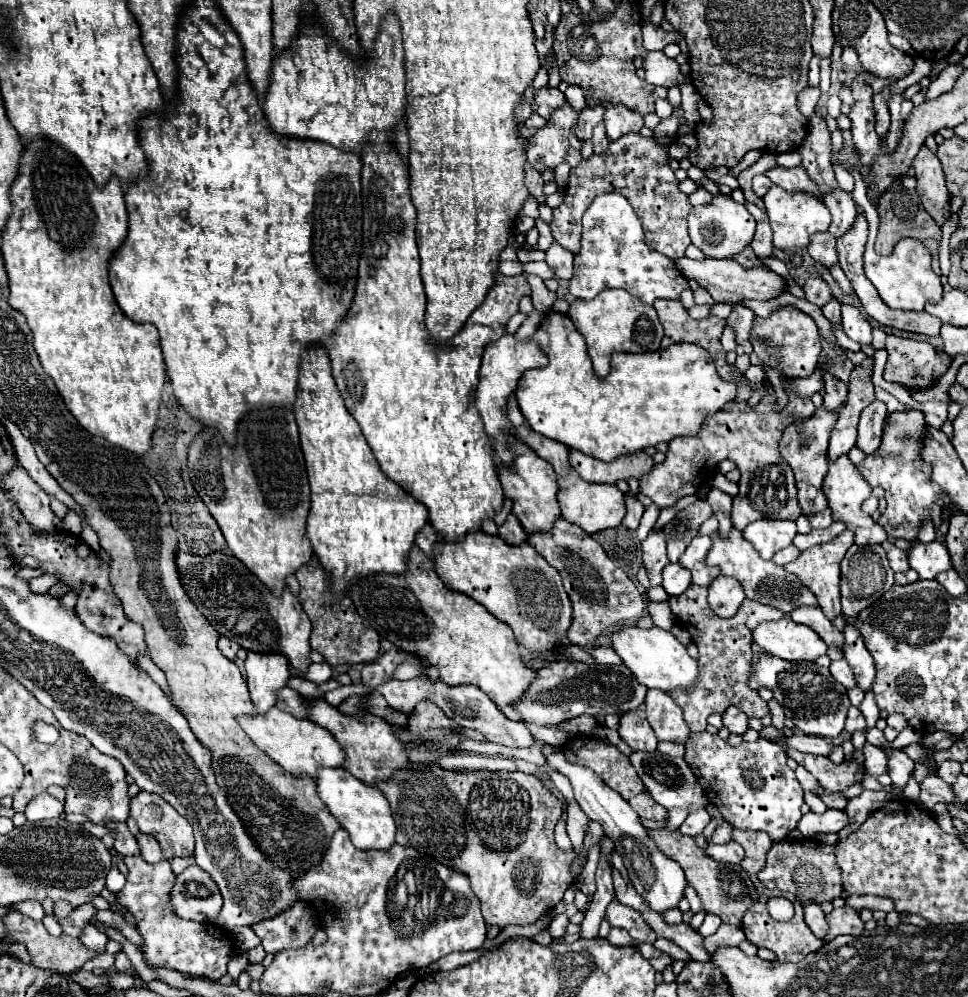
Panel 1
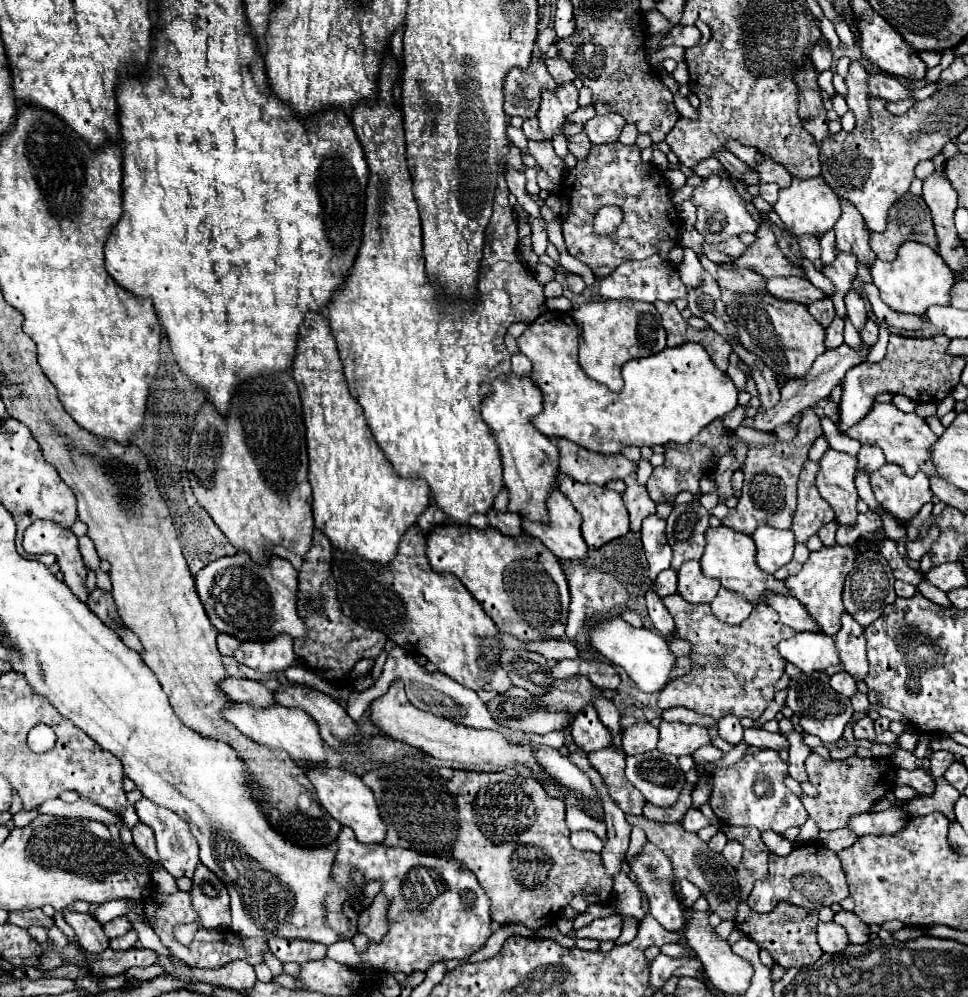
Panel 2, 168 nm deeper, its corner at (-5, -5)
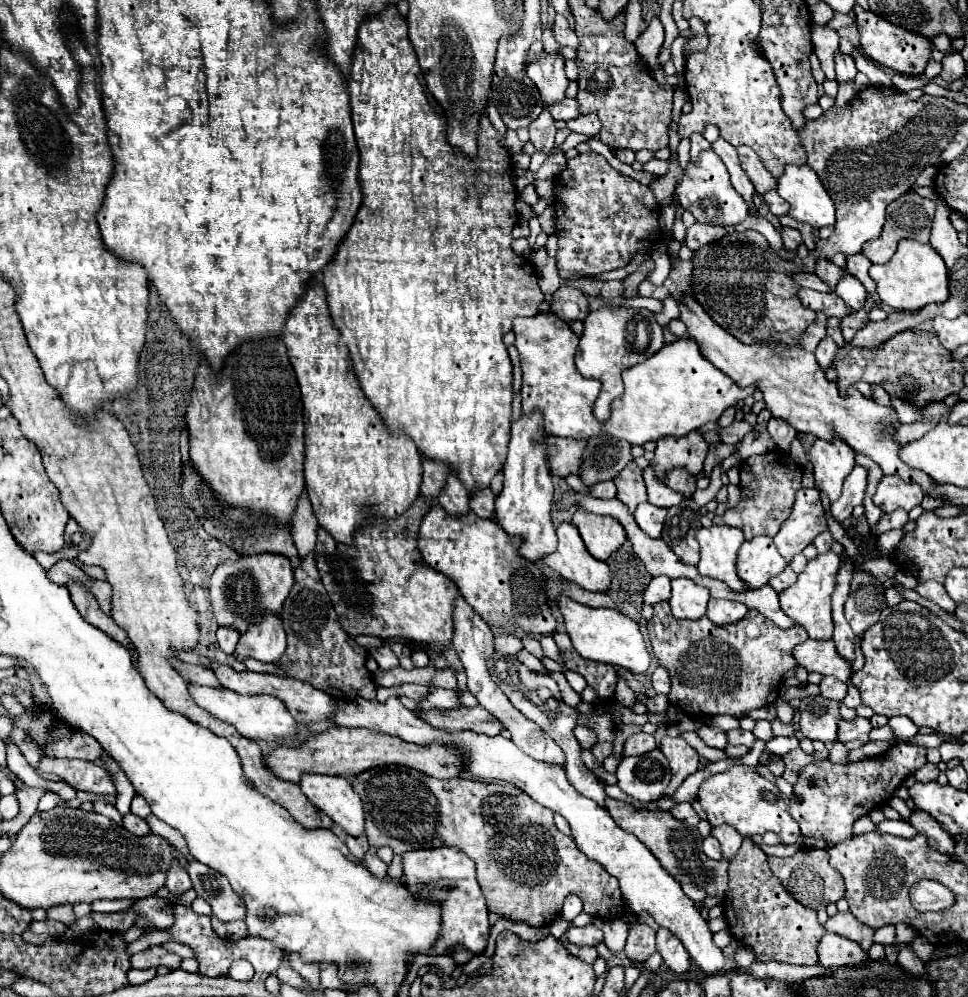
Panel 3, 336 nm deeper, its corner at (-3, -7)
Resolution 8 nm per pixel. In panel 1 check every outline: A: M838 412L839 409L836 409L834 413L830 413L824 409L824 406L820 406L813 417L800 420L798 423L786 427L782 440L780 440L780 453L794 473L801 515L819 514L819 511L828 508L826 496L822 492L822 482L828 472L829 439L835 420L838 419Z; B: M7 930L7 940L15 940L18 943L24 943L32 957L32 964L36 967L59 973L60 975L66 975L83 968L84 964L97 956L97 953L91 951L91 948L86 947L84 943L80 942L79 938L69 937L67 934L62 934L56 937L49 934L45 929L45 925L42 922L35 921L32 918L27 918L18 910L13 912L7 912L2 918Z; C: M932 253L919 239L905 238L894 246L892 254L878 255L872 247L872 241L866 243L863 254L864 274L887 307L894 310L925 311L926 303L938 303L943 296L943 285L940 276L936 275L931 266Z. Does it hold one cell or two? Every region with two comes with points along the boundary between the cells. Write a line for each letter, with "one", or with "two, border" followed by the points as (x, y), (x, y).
A: one
B: one
C: one

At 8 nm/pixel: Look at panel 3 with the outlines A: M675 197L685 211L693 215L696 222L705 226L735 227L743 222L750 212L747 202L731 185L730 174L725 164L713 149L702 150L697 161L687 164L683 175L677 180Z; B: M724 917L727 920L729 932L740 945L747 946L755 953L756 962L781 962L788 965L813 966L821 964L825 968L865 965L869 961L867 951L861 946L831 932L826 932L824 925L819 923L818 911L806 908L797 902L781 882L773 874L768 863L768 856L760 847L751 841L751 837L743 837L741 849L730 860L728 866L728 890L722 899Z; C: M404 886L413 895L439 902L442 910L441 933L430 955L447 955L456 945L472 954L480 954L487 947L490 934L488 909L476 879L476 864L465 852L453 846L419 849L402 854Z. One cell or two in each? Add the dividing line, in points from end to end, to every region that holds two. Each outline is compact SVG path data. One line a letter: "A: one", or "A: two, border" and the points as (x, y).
A: one
B: two, border (826, 933), (817, 942), (818, 962)
C: one

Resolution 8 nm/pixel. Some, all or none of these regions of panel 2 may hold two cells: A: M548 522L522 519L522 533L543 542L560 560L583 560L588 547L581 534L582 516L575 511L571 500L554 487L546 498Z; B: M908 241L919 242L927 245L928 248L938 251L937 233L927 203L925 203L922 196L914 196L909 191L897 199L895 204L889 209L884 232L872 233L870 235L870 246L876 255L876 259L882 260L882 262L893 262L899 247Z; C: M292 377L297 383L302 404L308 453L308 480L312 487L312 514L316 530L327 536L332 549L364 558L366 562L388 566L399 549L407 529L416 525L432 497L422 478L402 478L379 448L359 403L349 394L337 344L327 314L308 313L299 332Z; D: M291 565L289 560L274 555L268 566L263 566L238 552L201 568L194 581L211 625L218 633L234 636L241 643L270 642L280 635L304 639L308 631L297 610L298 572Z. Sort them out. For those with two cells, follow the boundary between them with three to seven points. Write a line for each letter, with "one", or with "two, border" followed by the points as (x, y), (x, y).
A: one
B: one
C: one
D: one

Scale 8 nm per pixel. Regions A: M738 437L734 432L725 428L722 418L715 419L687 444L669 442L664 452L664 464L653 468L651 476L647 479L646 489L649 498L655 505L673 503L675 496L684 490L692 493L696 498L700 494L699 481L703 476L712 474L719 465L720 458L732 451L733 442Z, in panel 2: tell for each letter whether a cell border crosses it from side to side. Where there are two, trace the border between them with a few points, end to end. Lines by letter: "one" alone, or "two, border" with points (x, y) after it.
A: one

